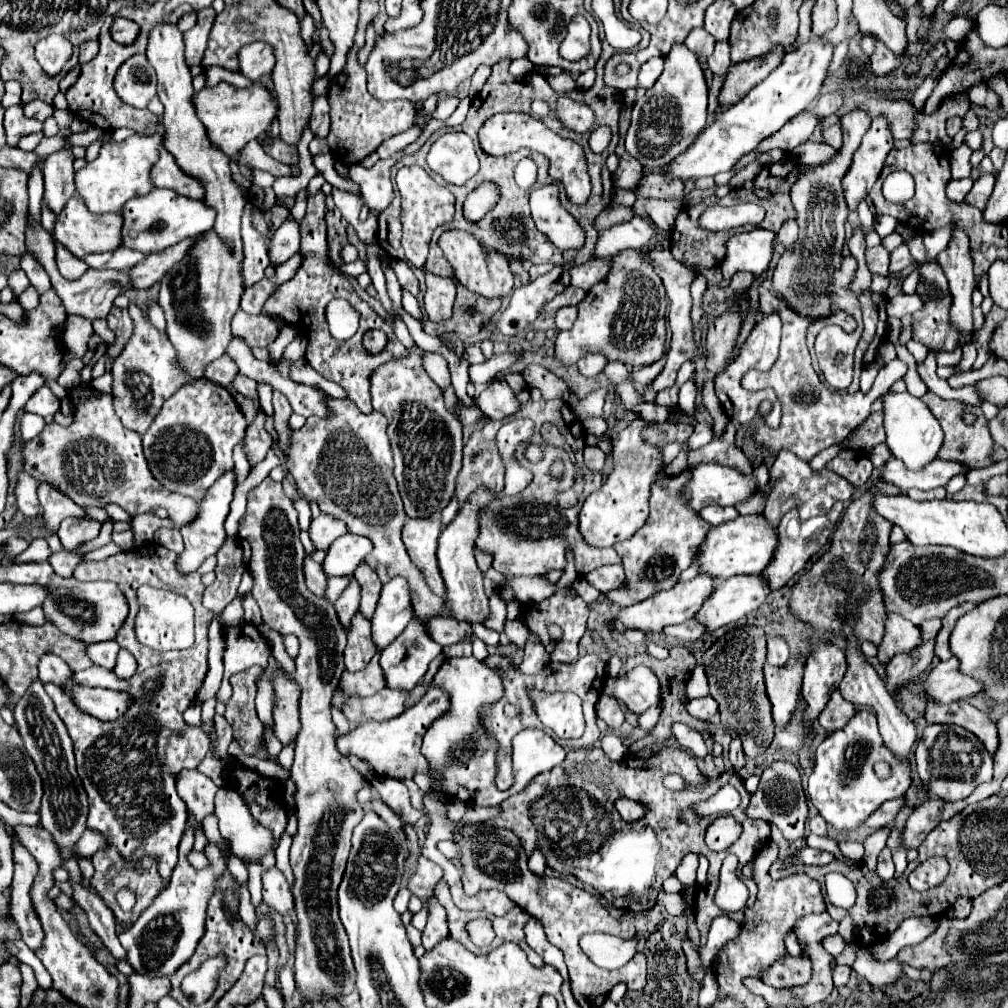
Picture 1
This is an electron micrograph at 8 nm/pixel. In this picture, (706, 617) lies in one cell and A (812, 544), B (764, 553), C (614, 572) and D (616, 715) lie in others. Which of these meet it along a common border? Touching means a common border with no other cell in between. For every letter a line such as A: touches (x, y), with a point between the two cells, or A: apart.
A: touches (765, 582)
B: touches (739, 574)
C: apart
D: apart

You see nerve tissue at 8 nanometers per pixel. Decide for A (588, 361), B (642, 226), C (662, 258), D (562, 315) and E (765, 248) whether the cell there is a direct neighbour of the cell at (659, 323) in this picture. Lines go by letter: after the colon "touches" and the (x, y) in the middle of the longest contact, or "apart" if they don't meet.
A: touches (594, 352)
B: touches (627, 249)
C: touches (663, 285)
D: touches (573, 322)
E: apart

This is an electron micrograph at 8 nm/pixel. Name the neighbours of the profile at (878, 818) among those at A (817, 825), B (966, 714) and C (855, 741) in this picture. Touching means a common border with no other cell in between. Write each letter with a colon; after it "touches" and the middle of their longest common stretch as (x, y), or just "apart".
A: apart
B: apart
C: touches (881, 804)

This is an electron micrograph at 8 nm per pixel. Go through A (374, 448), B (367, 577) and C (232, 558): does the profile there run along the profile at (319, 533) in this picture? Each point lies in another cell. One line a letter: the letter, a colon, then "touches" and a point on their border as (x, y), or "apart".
A: touches (338, 518)
B: apart
C: apart

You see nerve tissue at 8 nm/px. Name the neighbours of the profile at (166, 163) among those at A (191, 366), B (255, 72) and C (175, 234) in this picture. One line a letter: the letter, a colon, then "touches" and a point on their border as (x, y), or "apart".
A: touches (184, 171)
B: apart
C: touches (178, 193)

